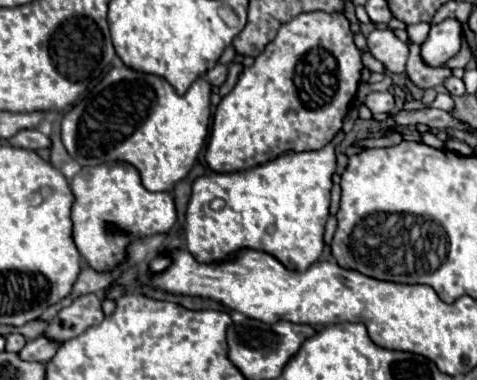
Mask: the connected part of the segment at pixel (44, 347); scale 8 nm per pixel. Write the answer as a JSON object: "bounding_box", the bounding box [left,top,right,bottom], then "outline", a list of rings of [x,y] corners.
{"bounding_box":[19,336,61,362],"outline":[[[39,336],[37,340],[29,340],[23,350],[19,352],[21,360],[31,360],[31,362],[49,362],[53,358],[53,352],[57,352],[61,344],[49,344],[45,336]]]}

